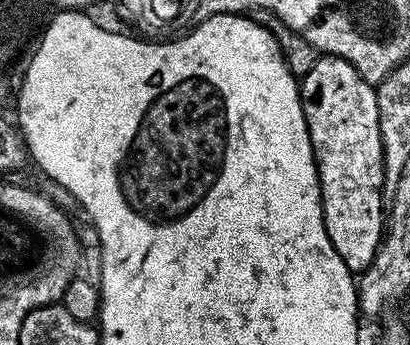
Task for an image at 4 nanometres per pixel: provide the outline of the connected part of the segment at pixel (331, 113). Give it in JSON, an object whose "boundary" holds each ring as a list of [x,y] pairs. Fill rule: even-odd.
{"boundary":[[[321,56],[317,64],[301,80],[299,95],[303,98],[305,124],[319,170],[319,191],[323,197],[323,223],[329,240],[353,272],[362,272],[373,264],[375,253],[383,240],[385,199],[383,197],[383,145],[377,116],[375,86],[367,82],[344,58]]]}

